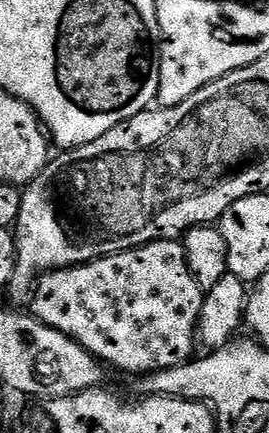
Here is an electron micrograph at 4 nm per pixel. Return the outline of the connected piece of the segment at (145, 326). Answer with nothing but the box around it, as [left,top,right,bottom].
[33,239,204,377]

